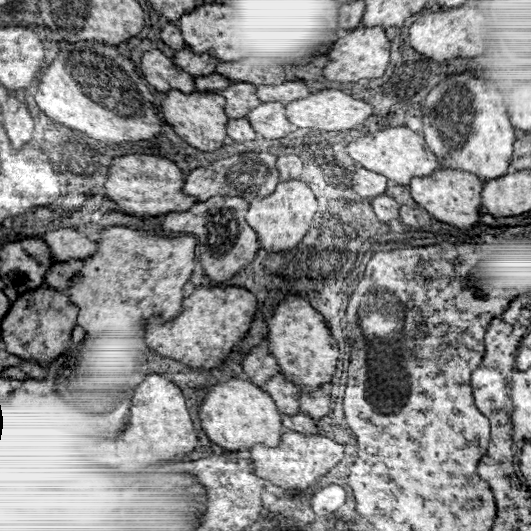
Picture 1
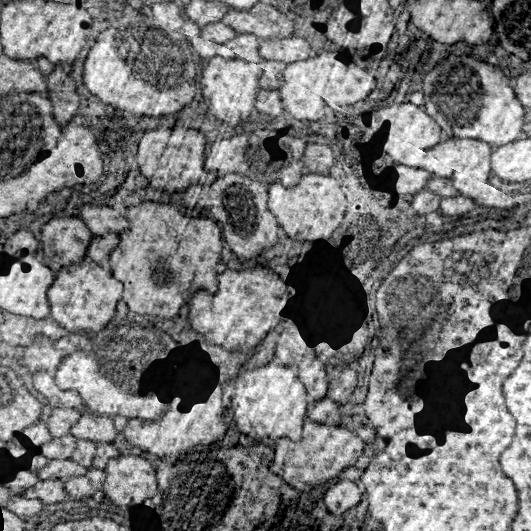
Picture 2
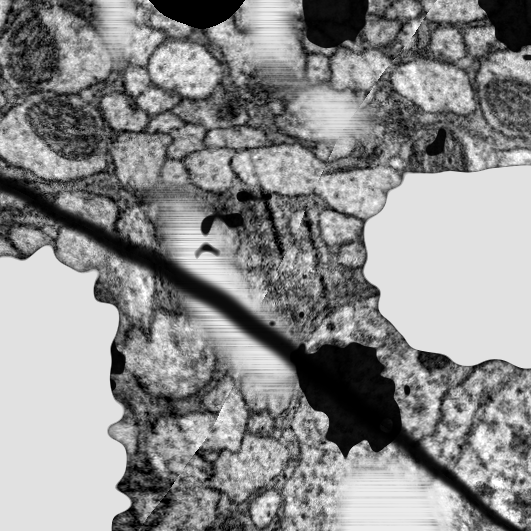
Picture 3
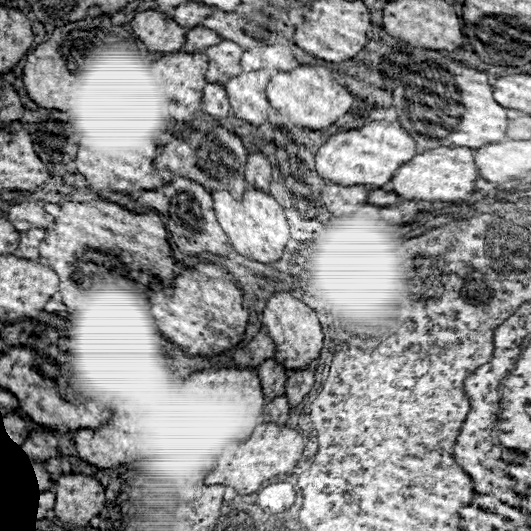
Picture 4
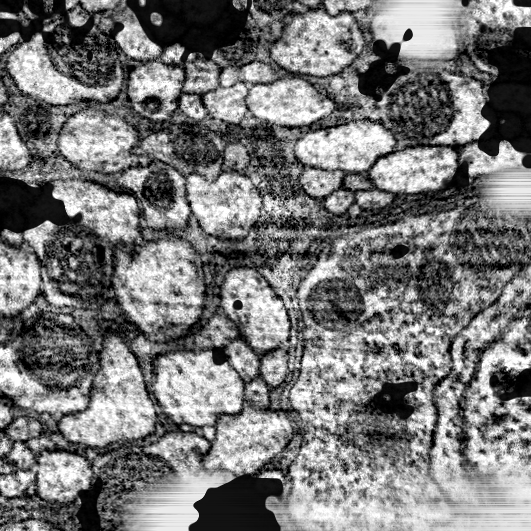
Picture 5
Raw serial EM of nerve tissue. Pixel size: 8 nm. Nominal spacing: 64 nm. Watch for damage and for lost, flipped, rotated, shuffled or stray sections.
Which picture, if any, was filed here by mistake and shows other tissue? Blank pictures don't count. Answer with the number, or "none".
none

